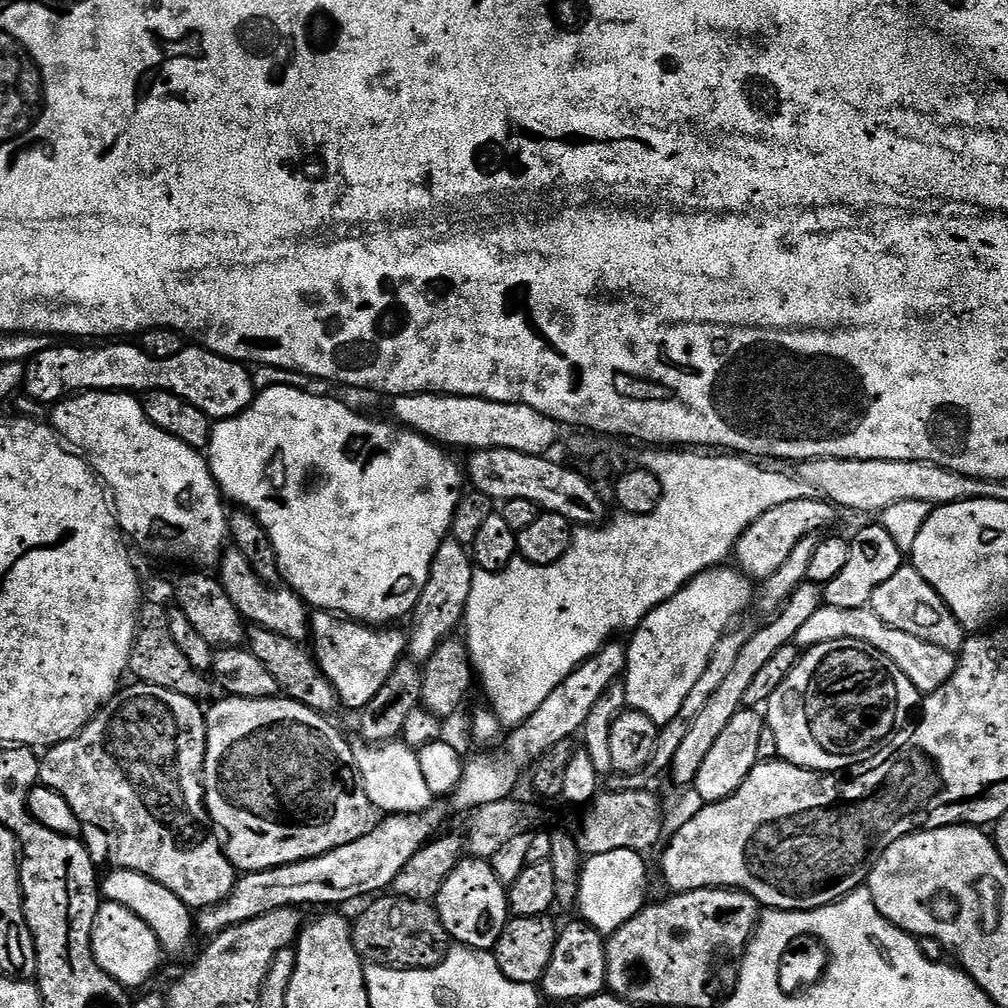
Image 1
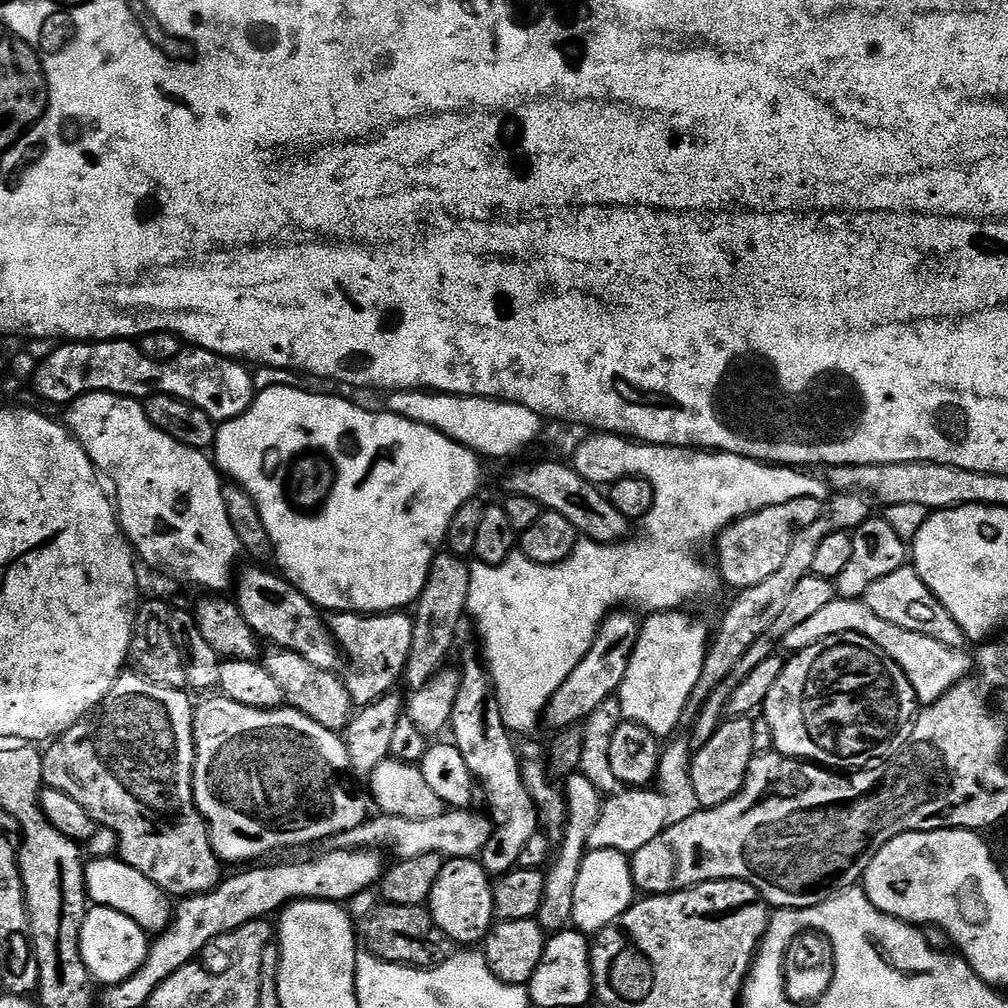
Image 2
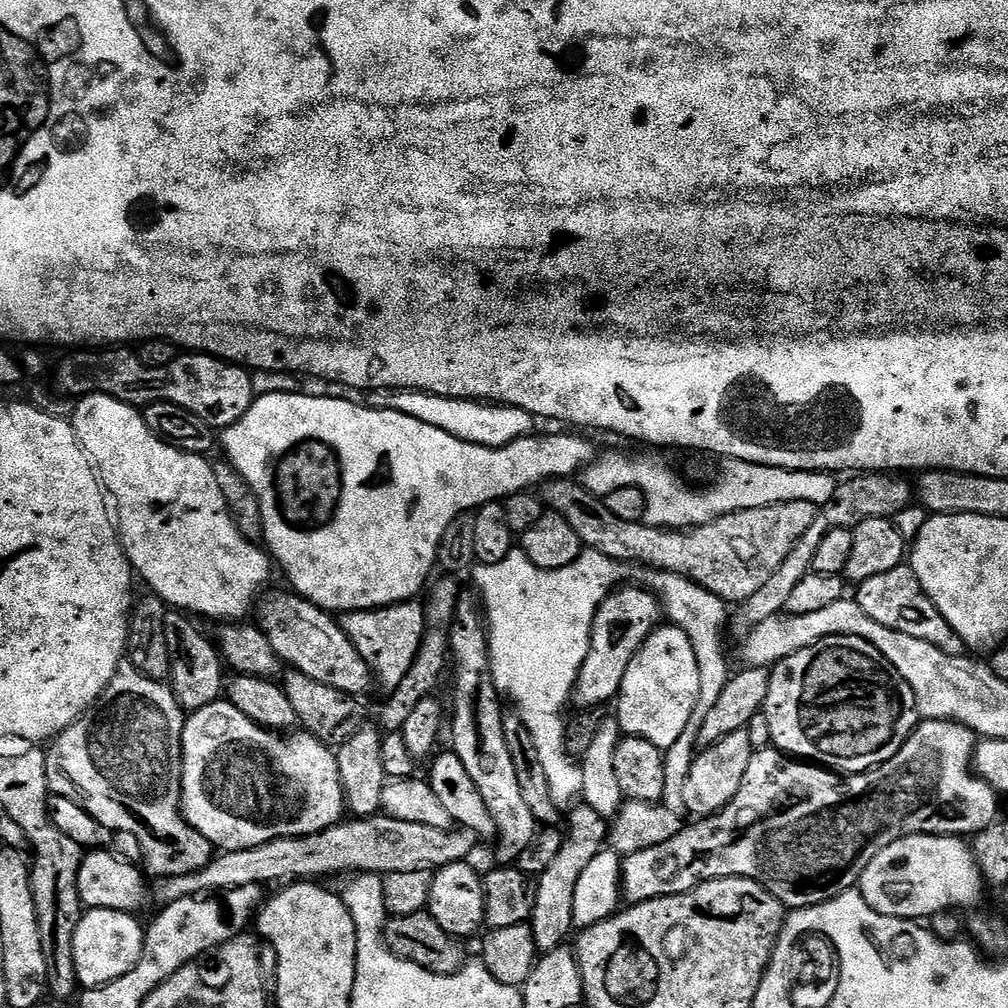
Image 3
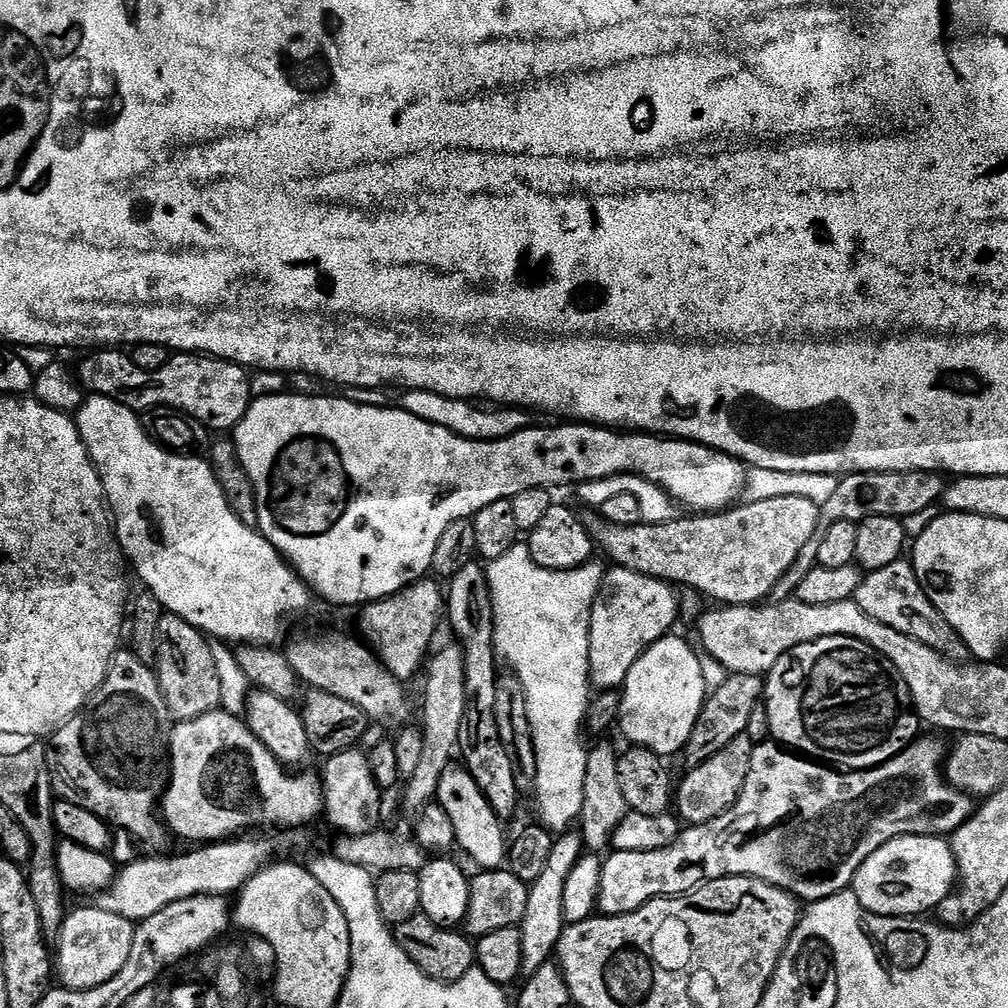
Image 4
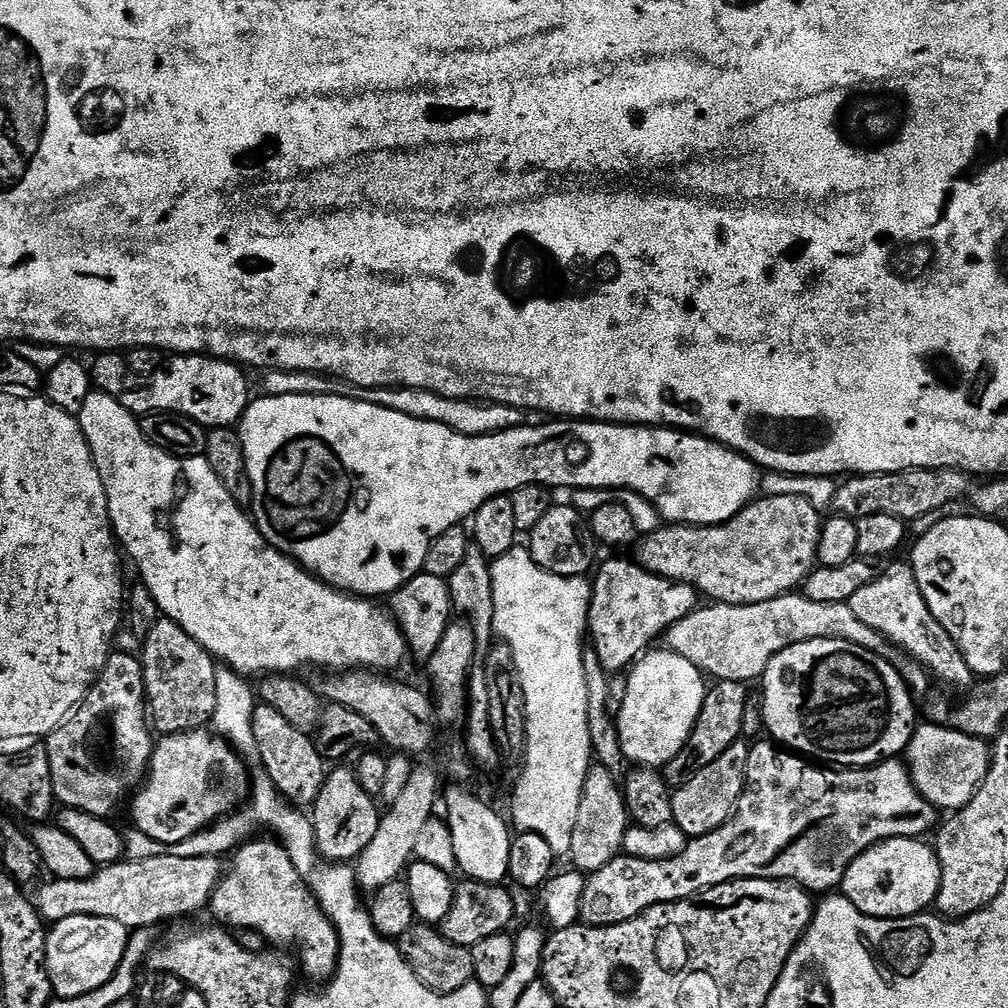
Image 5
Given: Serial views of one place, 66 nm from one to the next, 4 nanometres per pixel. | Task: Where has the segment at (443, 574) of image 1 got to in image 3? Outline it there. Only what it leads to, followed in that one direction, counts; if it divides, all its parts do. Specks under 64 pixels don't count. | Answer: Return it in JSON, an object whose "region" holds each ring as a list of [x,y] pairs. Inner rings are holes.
{"region":[[[442,576],[436,584],[429,587],[425,605],[425,629],[422,642],[419,644],[418,654],[415,656],[414,664],[402,682],[386,698],[388,699],[378,712],[377,727],[383,733],[403,731],[407,718],[418,702],[431,695],[440,682],[440,678],[446,668],[446,662],[450,656],[448,636],[450,626],[453,624],[454,612],[457,610],[457,602],[460,597],[462,586],[452,576]]]}

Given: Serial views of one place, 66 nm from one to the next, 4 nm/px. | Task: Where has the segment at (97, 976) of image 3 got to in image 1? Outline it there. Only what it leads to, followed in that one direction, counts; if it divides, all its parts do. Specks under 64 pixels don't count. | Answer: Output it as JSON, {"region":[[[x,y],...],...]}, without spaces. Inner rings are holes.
{"region":[[[101,903],[98,918],[94,918],[92,931],[92,953],[102,970],[129,990],[140,988],[160,968],[162,949],[154,930],[142,922],[126,906]]]}

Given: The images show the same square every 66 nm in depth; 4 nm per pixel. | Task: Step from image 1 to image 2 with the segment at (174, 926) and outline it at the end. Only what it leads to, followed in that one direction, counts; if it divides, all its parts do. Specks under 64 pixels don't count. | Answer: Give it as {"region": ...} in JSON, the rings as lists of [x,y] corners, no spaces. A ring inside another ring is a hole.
{"region":[[[91,860],[84,866],[84,885],[88,891],[88,899],[97,908],[118,910],[118,914],[126,914],[126,918],[134,918],[138,926],[149,934],[165,932],[172,922],[173,901],[169,893],[163,892],[158,885],[150,882],[146,874],[134,870],[125,860]]]}

